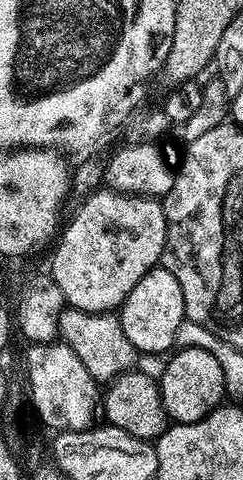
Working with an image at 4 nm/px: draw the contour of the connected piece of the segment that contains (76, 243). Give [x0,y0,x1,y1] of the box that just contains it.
[48,189,166,312]

